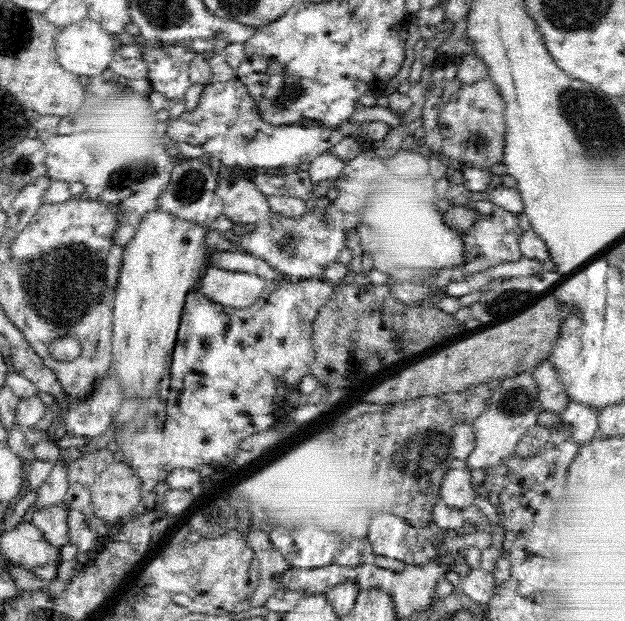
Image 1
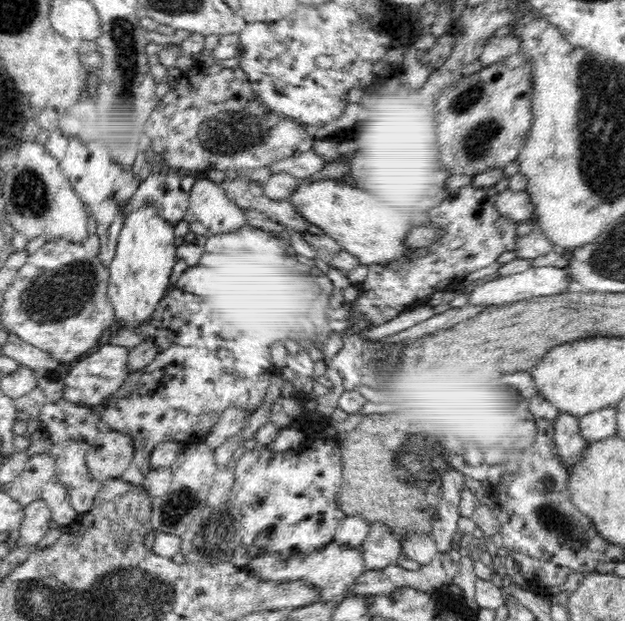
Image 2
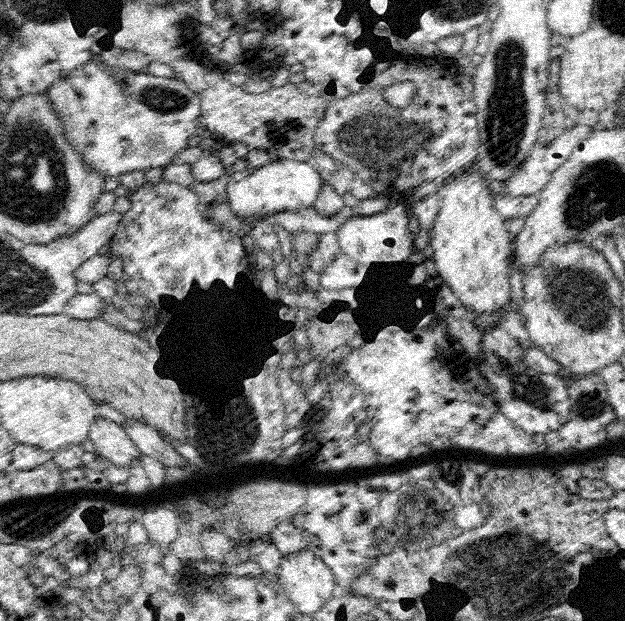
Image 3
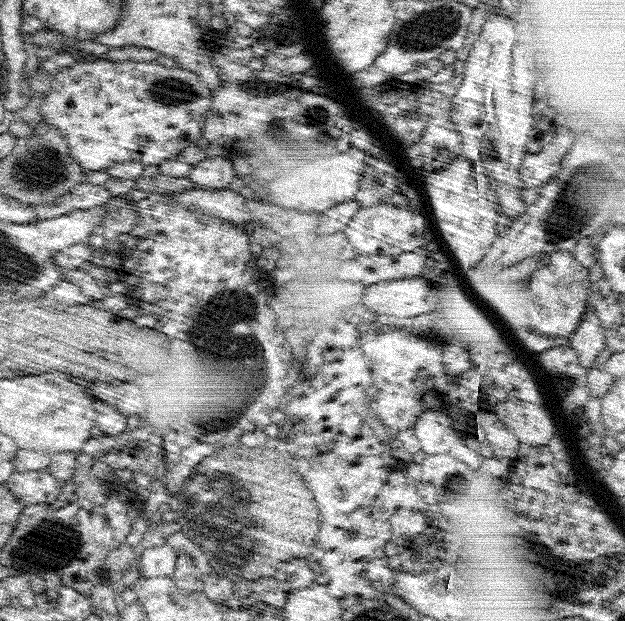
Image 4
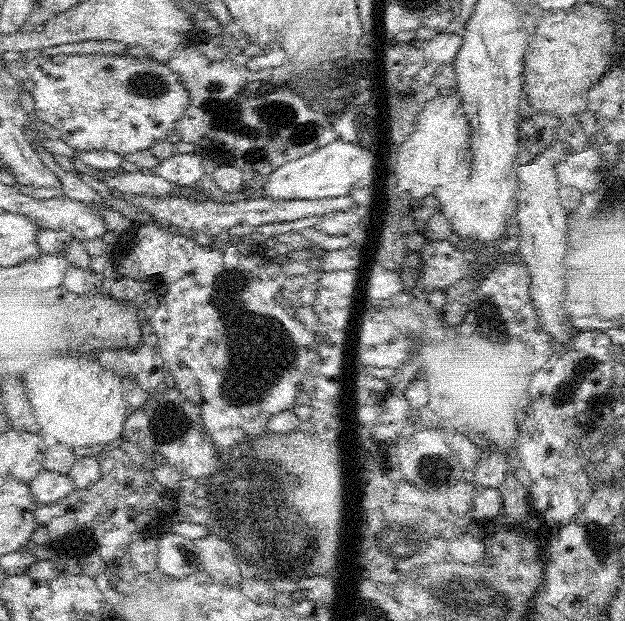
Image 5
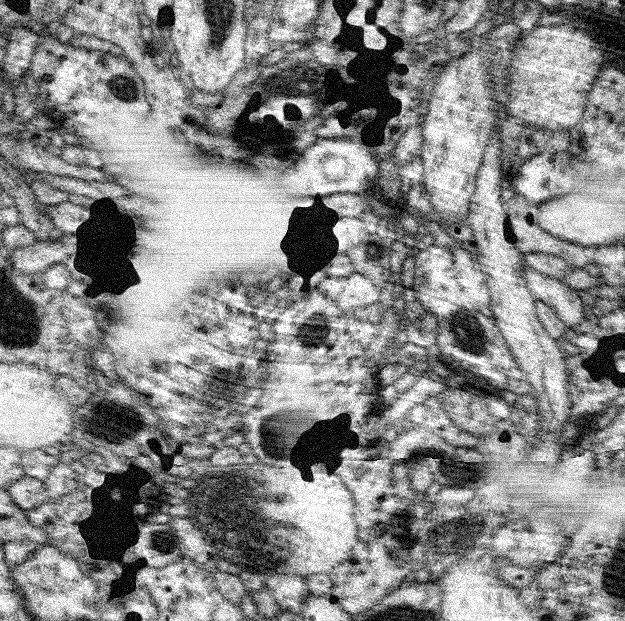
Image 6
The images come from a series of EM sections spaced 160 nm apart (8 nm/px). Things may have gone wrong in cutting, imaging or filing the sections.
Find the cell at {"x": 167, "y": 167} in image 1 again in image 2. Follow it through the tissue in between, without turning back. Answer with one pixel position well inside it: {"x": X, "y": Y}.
{"x": 107, "y": 190}

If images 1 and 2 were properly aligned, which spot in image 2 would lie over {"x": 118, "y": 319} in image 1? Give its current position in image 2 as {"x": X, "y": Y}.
{"x": 113, "y": 316}

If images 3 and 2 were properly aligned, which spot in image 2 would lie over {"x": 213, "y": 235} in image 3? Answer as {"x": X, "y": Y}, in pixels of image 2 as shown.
{"x": 404, "y": 255}

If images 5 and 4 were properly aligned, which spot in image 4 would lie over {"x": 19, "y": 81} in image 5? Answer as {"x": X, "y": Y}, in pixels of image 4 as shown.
{"x": 41, "y": 85}

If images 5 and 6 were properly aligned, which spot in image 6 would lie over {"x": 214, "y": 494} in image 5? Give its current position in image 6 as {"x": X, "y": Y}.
{"x": 194, "y": 496}

